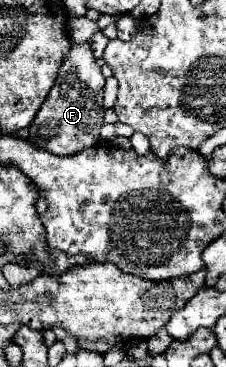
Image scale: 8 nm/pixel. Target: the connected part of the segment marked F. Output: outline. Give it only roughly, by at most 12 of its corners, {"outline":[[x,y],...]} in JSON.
{"outline":[[73,44],[29,142],[73,156],[99,142],[105,76]]}

